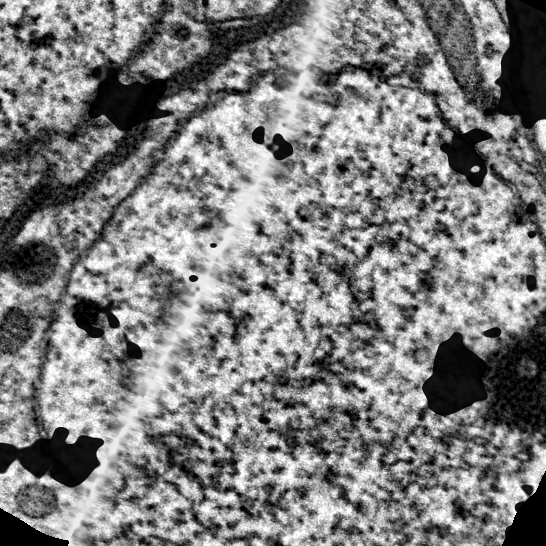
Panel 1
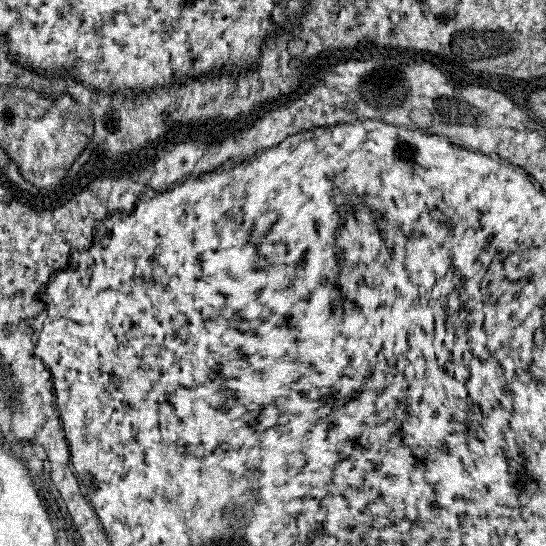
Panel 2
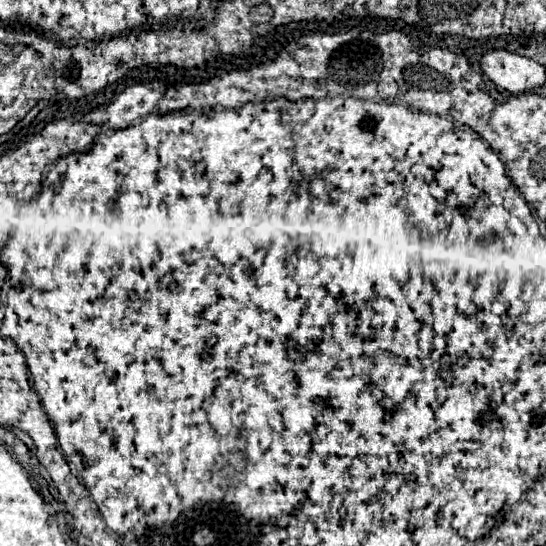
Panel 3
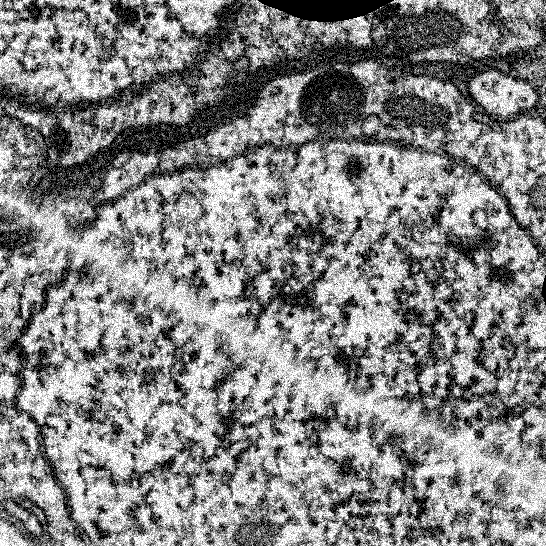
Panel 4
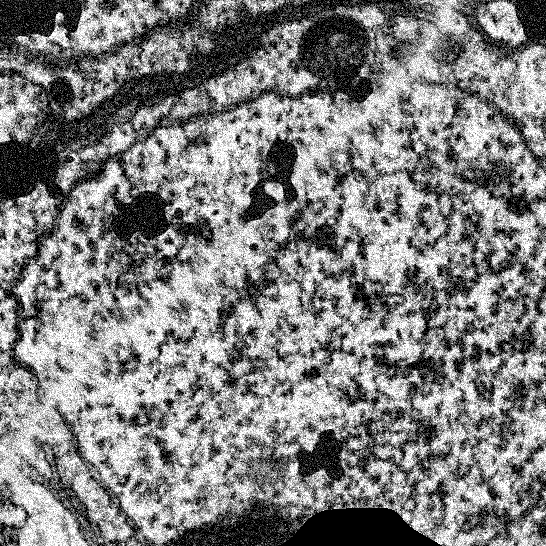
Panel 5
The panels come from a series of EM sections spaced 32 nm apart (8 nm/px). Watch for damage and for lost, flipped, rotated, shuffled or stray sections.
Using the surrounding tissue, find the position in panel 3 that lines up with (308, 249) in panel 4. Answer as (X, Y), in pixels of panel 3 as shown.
(309, 193)

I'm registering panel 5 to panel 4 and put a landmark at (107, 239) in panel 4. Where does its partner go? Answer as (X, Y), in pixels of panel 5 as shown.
(114, 192)

